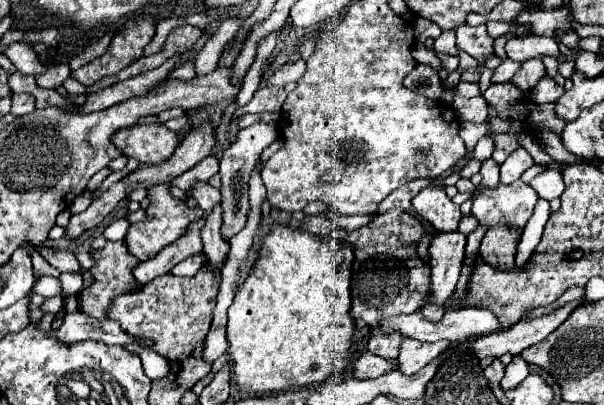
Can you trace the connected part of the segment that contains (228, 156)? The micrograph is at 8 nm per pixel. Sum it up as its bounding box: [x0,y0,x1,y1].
[219,122,279,240]

